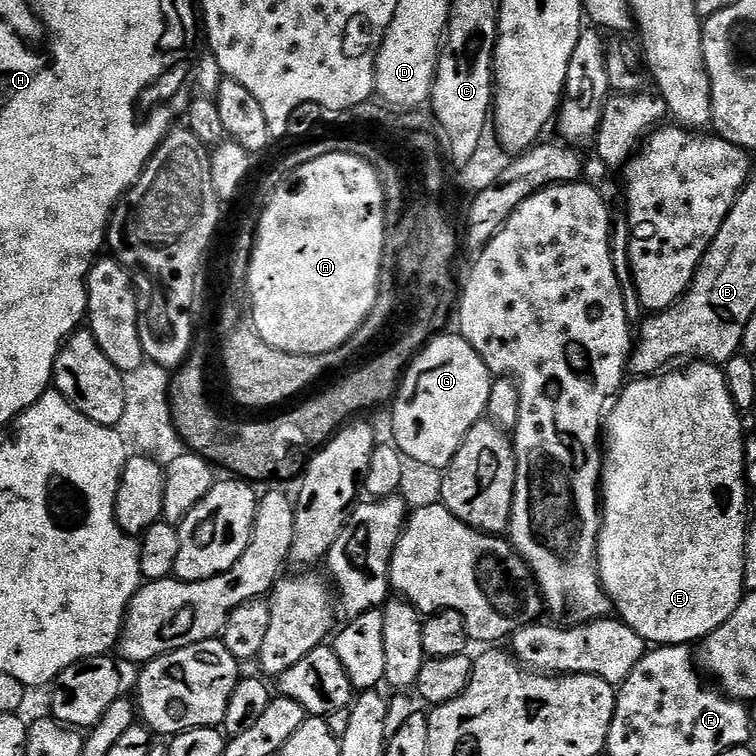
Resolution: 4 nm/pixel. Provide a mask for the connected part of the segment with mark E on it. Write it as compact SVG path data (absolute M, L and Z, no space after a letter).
M688 362L681 372L665 371L655 376L632 378L615 397L602 429L602 519L600 537L596 547L596 563L600 566L600 580L612 598L619 619L629 624L649 645L692 646L703 641L718 626L738 610L746 595L744 587L744 559L747 557L747 534L750 519L748 512L748 480L744 477L744 424L742 413L730 394L730 386L721 365L711 362Z

